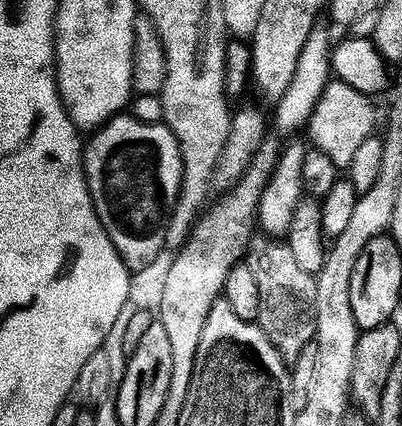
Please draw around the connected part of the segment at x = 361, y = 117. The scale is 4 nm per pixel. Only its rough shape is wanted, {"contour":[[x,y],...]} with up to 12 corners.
{"contour":[[328,82],[306,133],[351,167],[377,132],[371,96]]}

